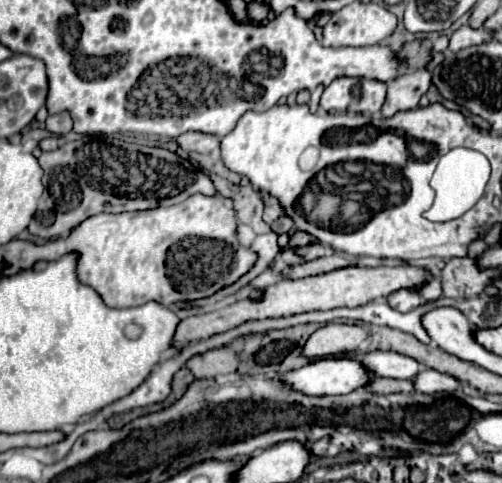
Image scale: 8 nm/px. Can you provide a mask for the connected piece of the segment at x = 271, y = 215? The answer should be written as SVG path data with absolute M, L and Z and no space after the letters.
M268 197L266 199L266 207L264 207L264 221L272 223L282 215L284 215L284 209L282 209L282 205L278 205L278 199L276 197Z

